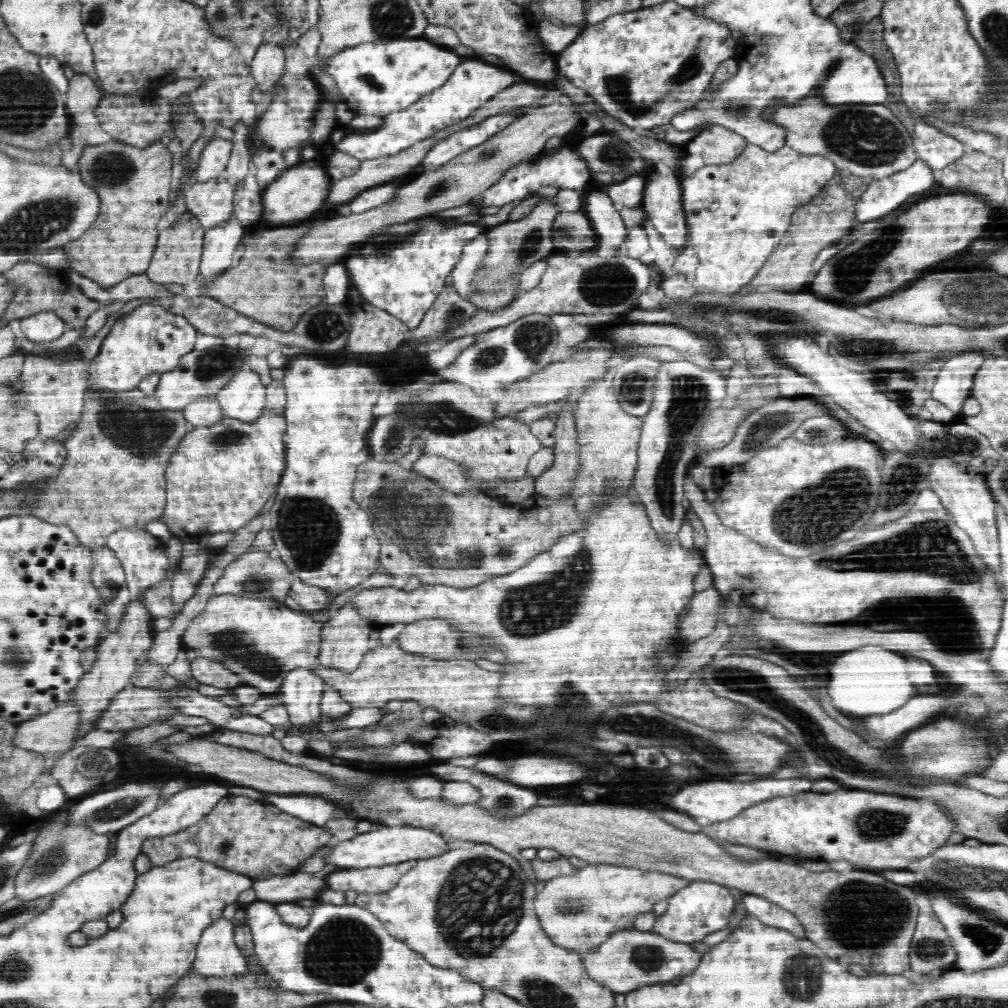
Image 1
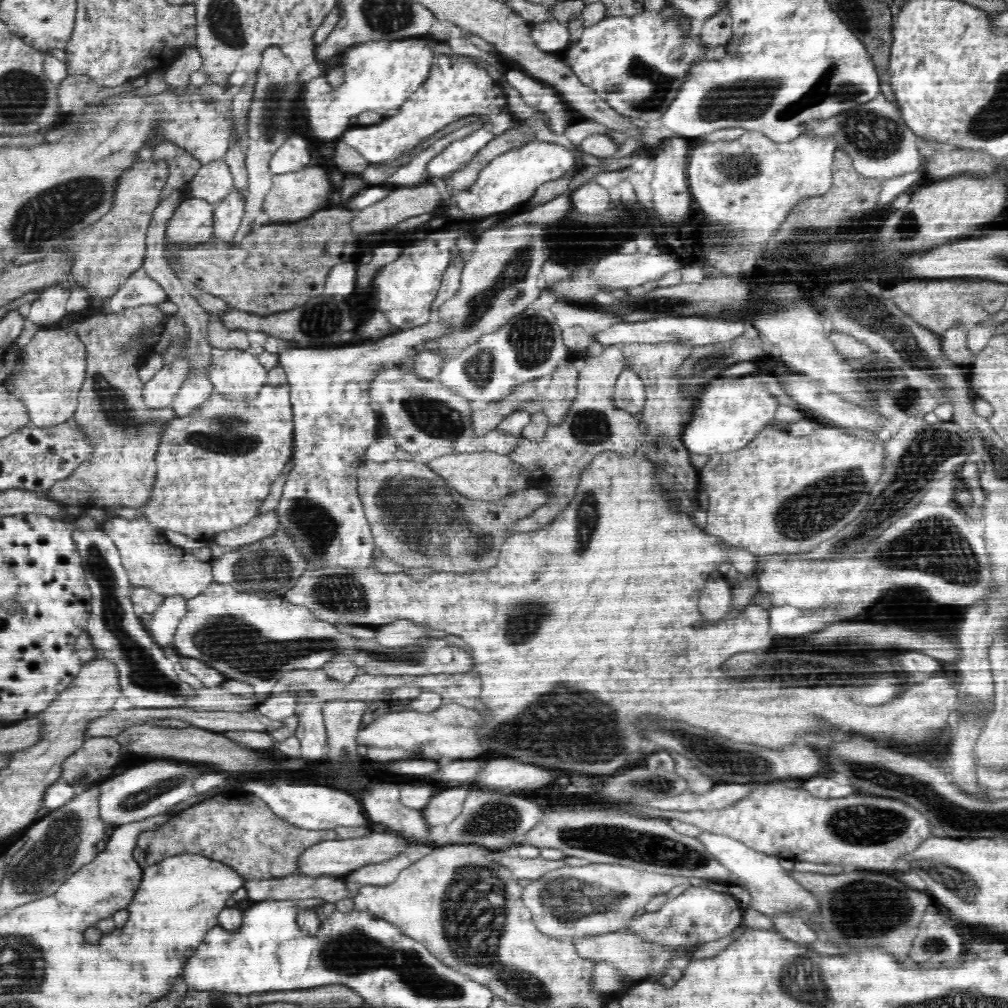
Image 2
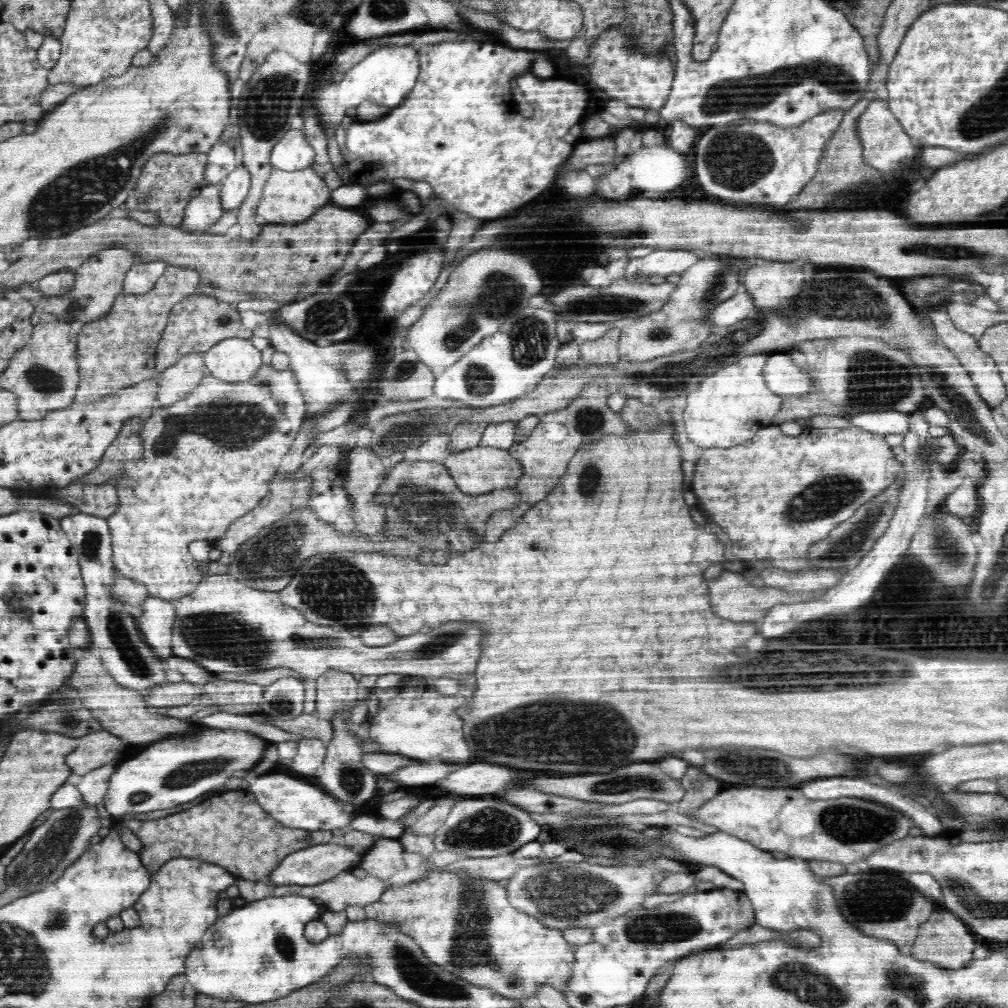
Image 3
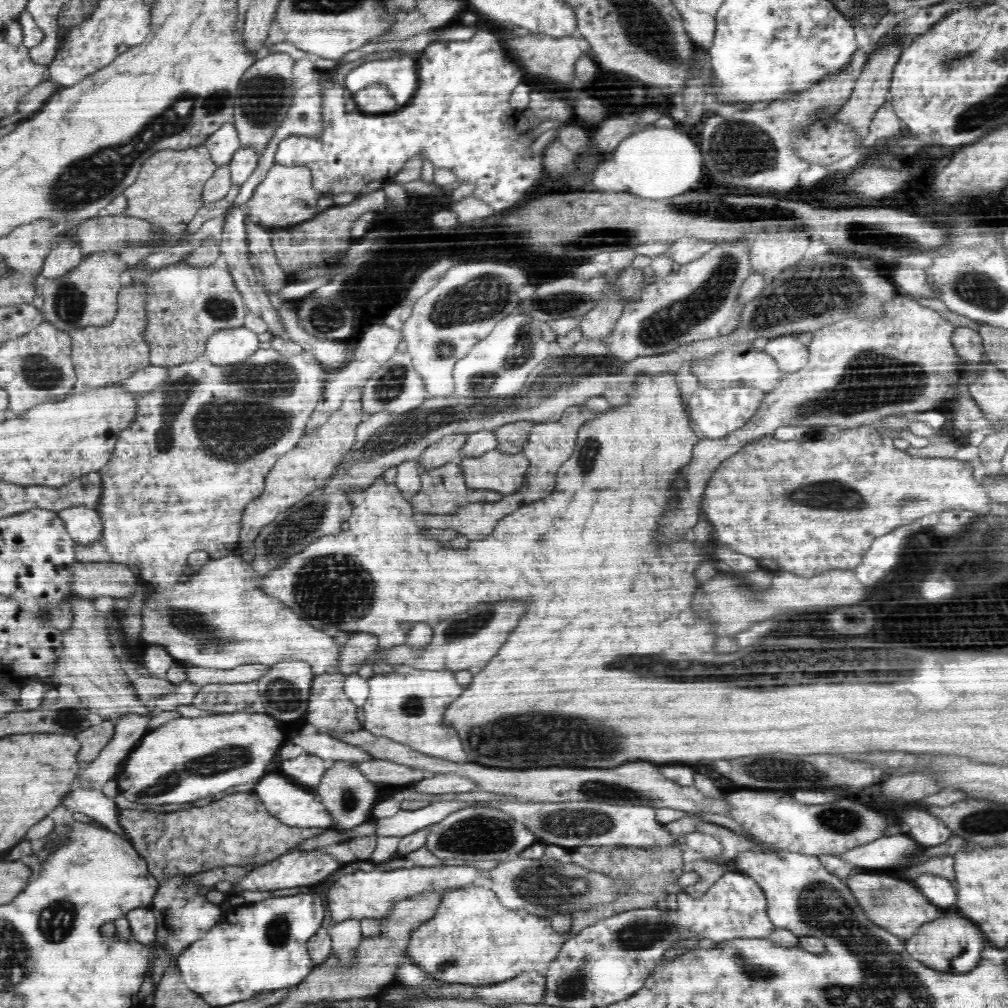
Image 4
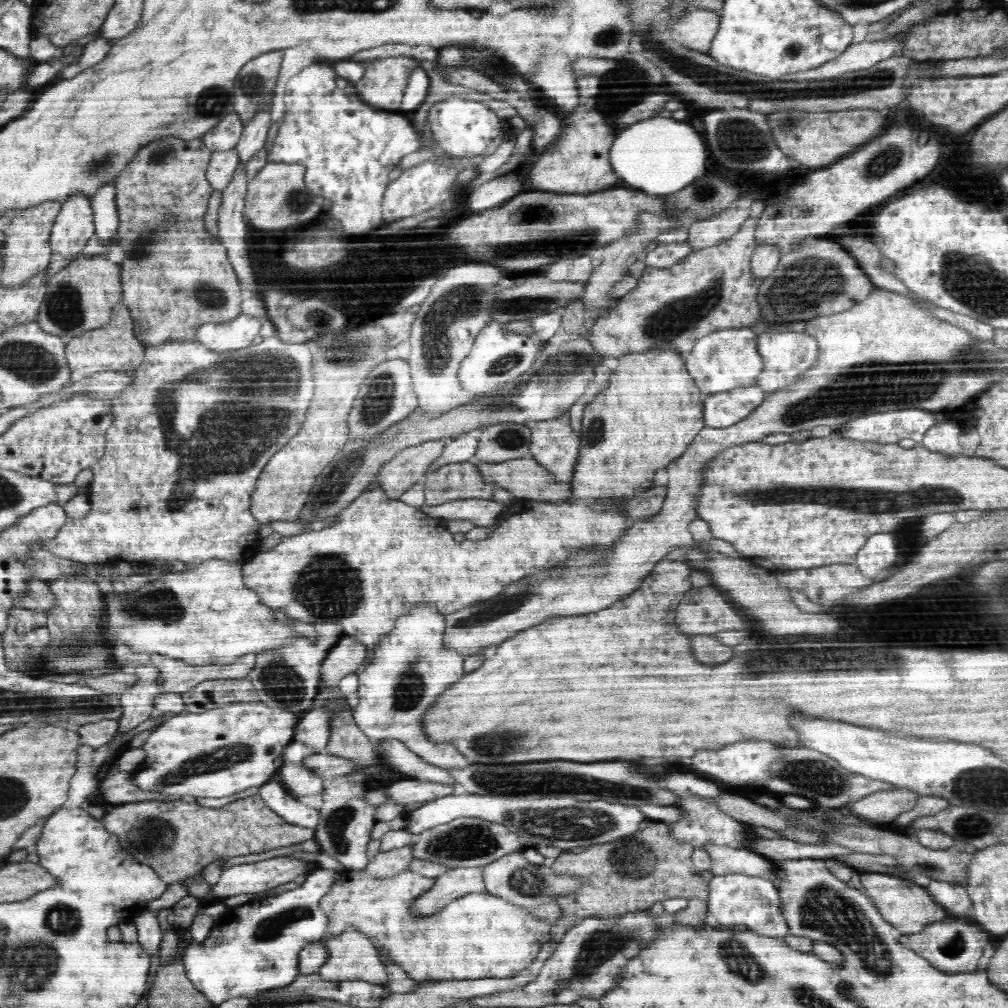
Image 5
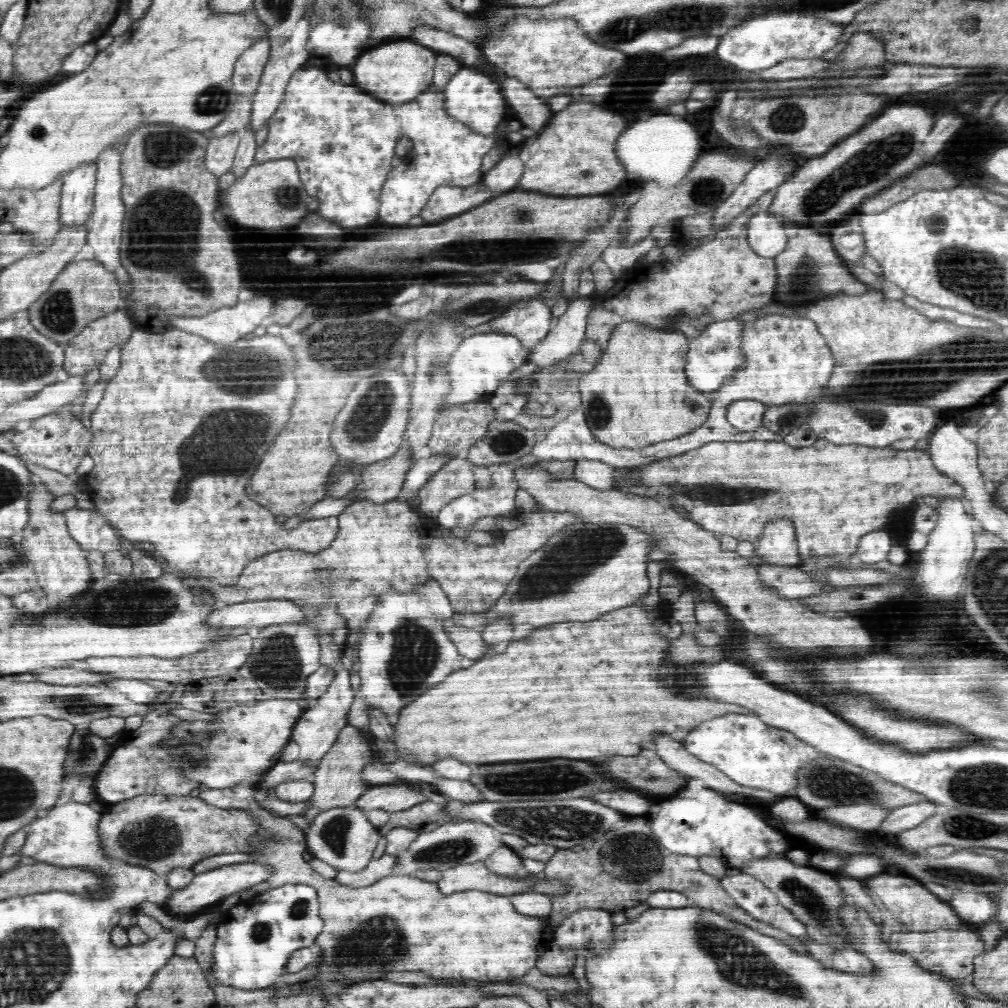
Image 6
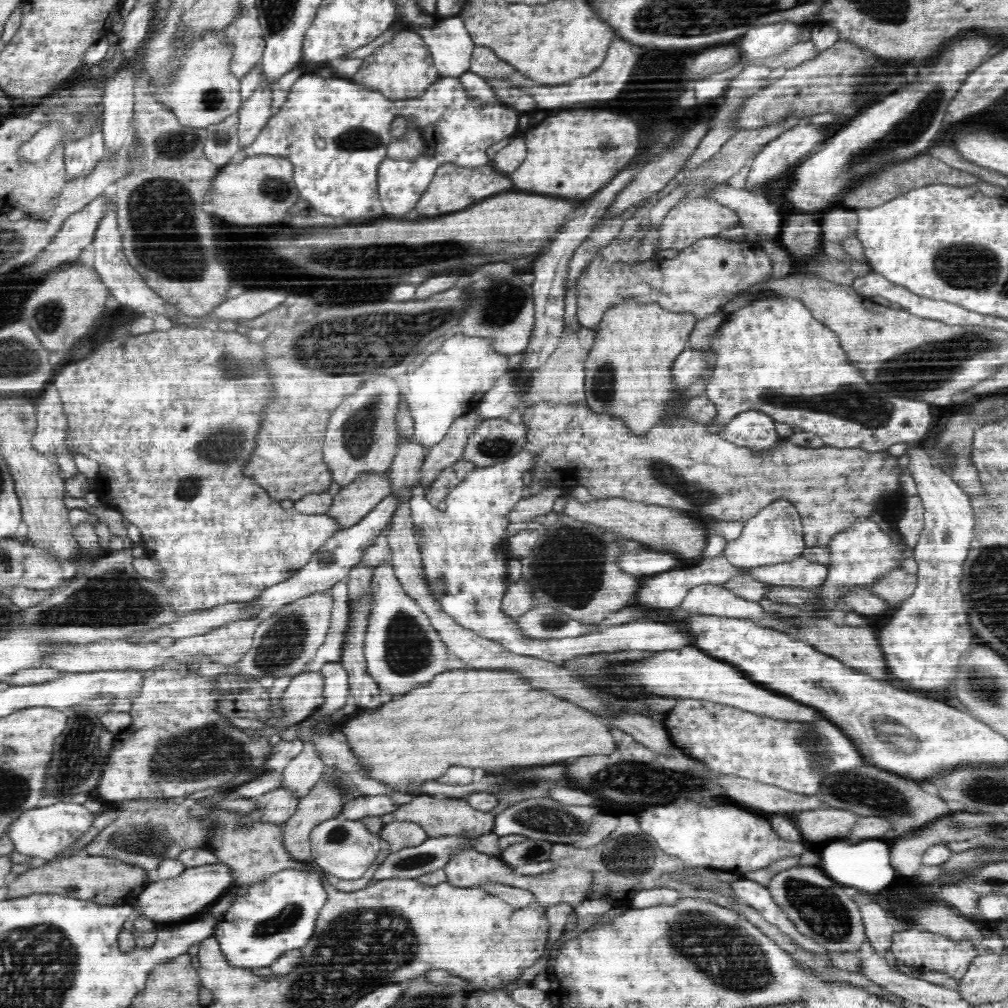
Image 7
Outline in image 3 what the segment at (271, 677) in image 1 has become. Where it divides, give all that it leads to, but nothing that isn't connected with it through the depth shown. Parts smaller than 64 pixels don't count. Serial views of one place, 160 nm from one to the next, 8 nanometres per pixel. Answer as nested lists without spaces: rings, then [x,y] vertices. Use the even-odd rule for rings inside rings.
[[[225,562],[215,564],[212,574],[207,574],[198,582],[194,592],[170,600],[174,605],[175,618],[172,624],[172,648],[176,657],[187,658],[200,664],[206,670],[216,672],[234,672],[234,674],[254,674],[258,670],[286,667],[304,677],[304,709],[309,714],[316,711],[317,678],[327,670],[350,672],[361,676],[382,676],[382,674],[402,674],[404,676],[430,676],[436,680],[442,676],[473,674],[477,660],[484,650],[485,631],[480,625],[471,622],[448,622],[444,626],[432,629],[423,634],[420,631],[413,635],[402,636],[386,646],[368,646],[360,636],[352,636],[347,628],[333,628],[311,623],[298,609],[285,605],[278,592],[266,592],[242,584],[237,577],[225,571]]]

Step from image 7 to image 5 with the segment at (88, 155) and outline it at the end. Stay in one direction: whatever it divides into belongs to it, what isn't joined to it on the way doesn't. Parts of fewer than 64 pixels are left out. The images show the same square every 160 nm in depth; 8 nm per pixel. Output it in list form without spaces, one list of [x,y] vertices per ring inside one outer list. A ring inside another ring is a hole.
[[[76,192],[62,202],[50,238],[50,249],[66,260],[78,259],[95,233],[89,196]]]

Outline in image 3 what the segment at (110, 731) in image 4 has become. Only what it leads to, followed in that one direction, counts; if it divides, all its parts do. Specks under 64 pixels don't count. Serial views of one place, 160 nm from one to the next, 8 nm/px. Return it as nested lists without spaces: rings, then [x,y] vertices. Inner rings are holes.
[[[106,730],[94,732],[76,740],[78,747],[65,756],[72,773],[84,776],[96,768],[110,764],[123,755],[123,740]]]

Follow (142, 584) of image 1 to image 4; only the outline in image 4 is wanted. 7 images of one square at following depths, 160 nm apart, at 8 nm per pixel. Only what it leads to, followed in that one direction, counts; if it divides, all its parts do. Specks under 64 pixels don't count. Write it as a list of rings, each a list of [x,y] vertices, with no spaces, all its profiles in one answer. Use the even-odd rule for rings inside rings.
[[[258,348],[248,360],[238,362],[234,366],[230,366],[230,364],[226,366],[212,364],[202,354],[202,356],[196,356],[194,360],[168,366],[167,373],[167,380],[162,382],[160,388],[156,388],[154,392],[138,394],[135,397],[134,420],[131,421],[130,425],[122,429],[122,432],[118,432],[118,440],[110,460],[108,460],[106,466],[98,470],[102,479],[102,496],[99,497],[97,512],[100,515],[100,519],[102,519],[102,536],[94,544],[74,544],[74,554],[78,562],[111,561],[118,564],[126,564],[131,568],[138,582],[148,583],[151,591],[156,591],[158,588],[168,588],[170,584],[176,584],[180,578],[184,578],[183,572],[189,567],[187,560],[190,552],[206,550],[208,554],[214,554],[214,556],[209,556],[209,558],[218,559],[224,558],[228,554],[236,554],[236,552],[230,552],[230,550],[234,550],[236,544],[240,547],[241,522],[242,516],[245,514],[245,508],[264,492],[266,476],[268,476],[268,472],[270,472],[274,464],[278,462],[278,458],[284,456],[290,449],[298,446],[299,440],[305,434],[306,425],[313,415],[317,402],[323,395],[325,377],[327,375],[323,368],[313,364],[304,354],[299,353],[294,354],[294,356],[286,356],[273,348]],[[242,364],[248,364],[250,376],[238,376],[238,374],[232,376],[230,374],[232,368],[238,372],[238,368]]]

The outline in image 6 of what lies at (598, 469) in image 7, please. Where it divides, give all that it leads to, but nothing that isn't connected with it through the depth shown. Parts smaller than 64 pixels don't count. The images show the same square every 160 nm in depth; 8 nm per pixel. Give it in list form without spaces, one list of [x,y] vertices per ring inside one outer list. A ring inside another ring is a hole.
[[[818,439],[812,446],[794,448],[786,441],[752,440],[746,442],[710,441],[674,457],[648,461],[638,468],[615,468],[616,487],[623,490],[623,476],[630,471],[638,475],[642,486],[634,486],[635,495],[656,499],[665,504],[676,503],[690,512],[690,519],[716,534],[728,534],[736,540],[746,540],[754,547],[762,530],[772,520],[788,518],[796,528],[800,562],[814,557],[850,558],[858,542],[868,532],[880,530],[892,510],[915,505],[915,500],[932,496],[965,499],[964,488],[954,479],[934,467],[927,450],[895,450],[891,447],[838,446]]]

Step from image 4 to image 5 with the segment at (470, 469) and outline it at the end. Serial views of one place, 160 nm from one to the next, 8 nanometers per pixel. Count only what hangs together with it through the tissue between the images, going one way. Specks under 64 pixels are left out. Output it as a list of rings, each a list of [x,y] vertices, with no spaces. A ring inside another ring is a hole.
[[[532,456],[520,457],[504,462],[476,462],[478,472],[488,481],[512,492],[516,499],[530,499],[540,503],[562,503],[573,499],[572,484],[569,481],[557,481],[552,472],[538,464]]]

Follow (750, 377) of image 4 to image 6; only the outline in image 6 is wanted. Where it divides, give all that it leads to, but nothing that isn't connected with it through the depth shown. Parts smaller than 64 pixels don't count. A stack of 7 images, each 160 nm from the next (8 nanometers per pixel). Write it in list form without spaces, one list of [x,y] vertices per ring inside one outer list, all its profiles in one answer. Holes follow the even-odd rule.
[[[740,319],[720,320],[710,323],[700,336],[690,339],[689,350],[686,356],[686,378],[691,387],[700,392],[714,392],[727,382],[727,377],[740,364],[742,356],[742,324]]]

